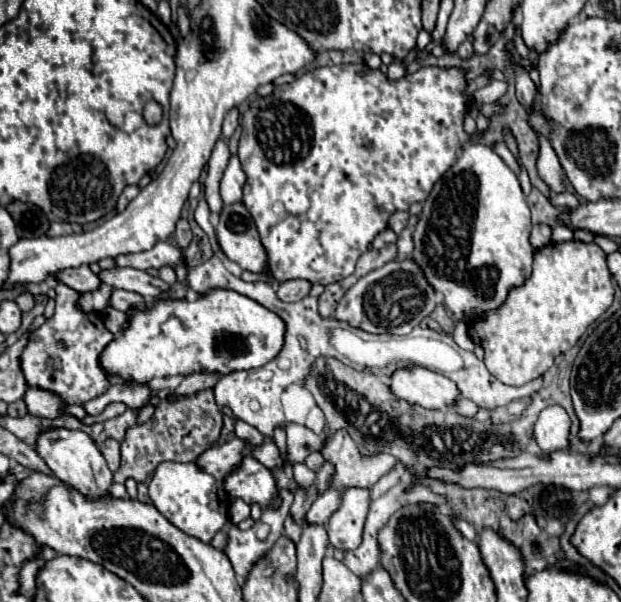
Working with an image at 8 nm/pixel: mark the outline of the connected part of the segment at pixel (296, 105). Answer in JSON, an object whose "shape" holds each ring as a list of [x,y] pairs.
{"shape":[[[339,64],[339,66],[325,66],[315,68],[305,74],[301,74],[291,84],[277,86],[269,96],[257,98],[249,110],[243,116],[243,132],[239,140],[237,156],[241,160],[243,172],[247,176],[245,188],[243,188],[243,204],[251,212],[257,230],[261,234],[263,246],[269,254],[269,274],[279,280],[293,280],[293,278],[307,278],[313,284],[333,284],[339,278],[349,276],[355,270],[355,264],[359,256],[371,246],[373,238],[387,228],[387,222],[391,214],[399,210],[409,210],[413,202],[425,202],[427,194],[431,192],[431,186],[455,164],[457,152],[463,150],[467,142],[471,142],[471,136],[463,130],[463,116],[469,108],[469,98],[465,94],[467,80],[465,70],[461,68],[439,68],[439,66],[425,66],[419,68],[413,74],[405,74],[399,80],[389,80],[387,74],[381,70],[371,70],[365,64]]]}

